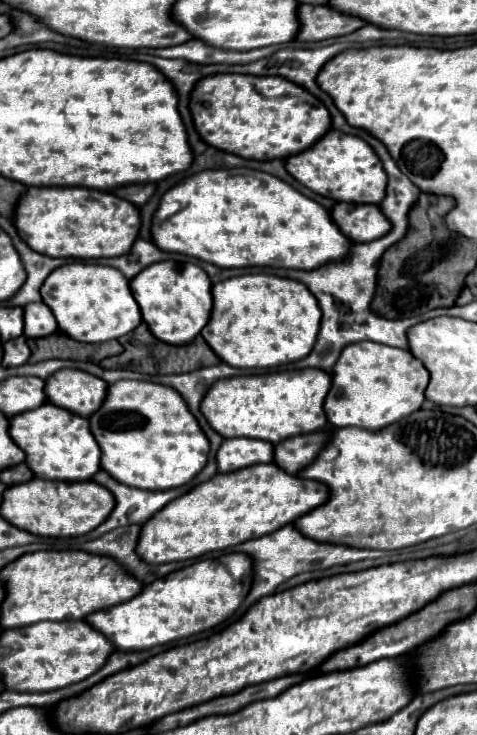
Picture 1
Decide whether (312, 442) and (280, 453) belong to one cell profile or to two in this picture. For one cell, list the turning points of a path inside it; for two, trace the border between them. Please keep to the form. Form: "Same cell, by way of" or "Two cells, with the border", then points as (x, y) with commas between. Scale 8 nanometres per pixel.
Same cell, by way of (313, 443), (296, 460)

